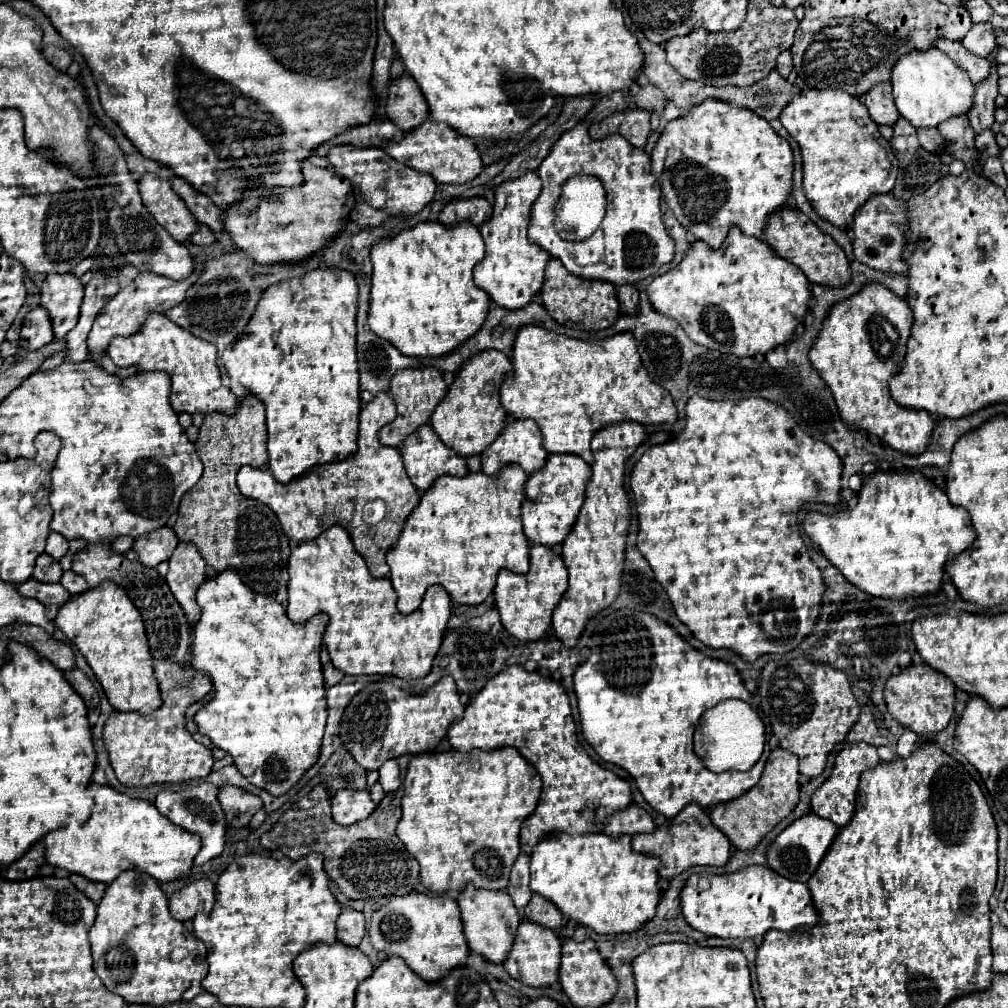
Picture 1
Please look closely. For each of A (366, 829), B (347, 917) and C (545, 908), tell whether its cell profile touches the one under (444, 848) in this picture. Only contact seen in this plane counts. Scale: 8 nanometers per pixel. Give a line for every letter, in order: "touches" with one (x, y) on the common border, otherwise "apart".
A: touches (401, 840)
B: apart
C: apart

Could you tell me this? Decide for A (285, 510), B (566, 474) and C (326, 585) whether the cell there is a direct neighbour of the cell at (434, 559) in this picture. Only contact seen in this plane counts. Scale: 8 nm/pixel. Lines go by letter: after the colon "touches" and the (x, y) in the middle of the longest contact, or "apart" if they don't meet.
A: touches (399, 533)
B: touches (520, 512)
C: touches (421, 599)

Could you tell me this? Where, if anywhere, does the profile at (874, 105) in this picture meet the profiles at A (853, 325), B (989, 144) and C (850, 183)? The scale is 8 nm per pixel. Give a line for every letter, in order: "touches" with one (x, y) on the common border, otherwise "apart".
A: apart
B: apart
C: touches (868, 112)

